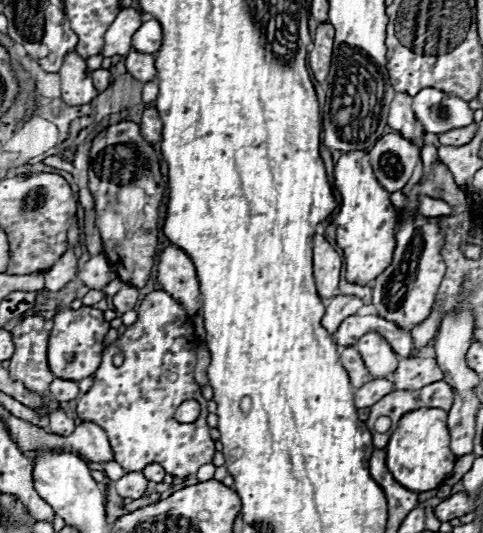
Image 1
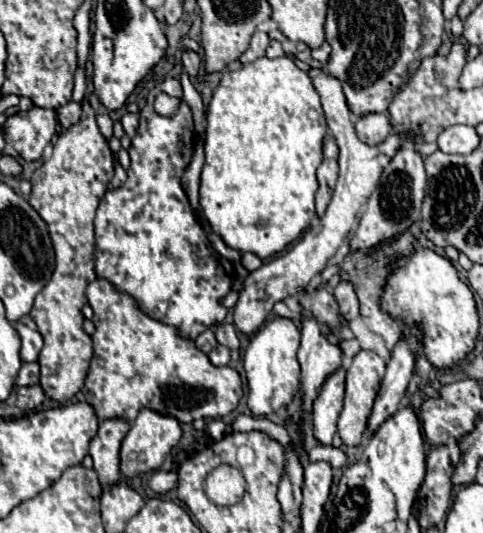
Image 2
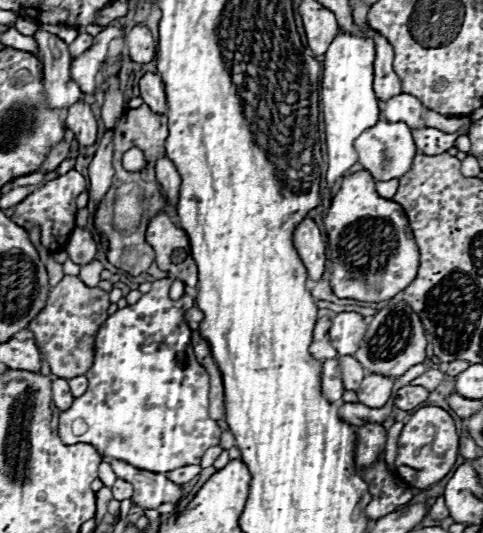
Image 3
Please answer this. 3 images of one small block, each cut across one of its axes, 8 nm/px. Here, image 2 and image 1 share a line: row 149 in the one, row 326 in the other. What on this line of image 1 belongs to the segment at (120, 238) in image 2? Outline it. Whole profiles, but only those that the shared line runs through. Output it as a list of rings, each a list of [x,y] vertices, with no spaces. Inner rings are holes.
[[[156,290],[148,294],[140,308],[138,308],[138,320],[128,326],[122,338],[118,338],[110,348],[102,354],[102,364],[94,374],[94,386],[80,396],[78,400],[78,416],[82,420],[96,422],[100,428],[108,432],[108,440],[114,452],[114,460],[122,464],[124,472],[140,472],[146,464],[158,462],[162,468],[166,468],[168,474],[184,478],[188,474],[196,474],[200,466],[210,464],[214,456],[214,440],[210,438],[210,428],[206,424],[206,400],[202,398],[200,386],[194,382],[194,366],[196,366],[196,336],[194,326],[188,320],[184,308],[172,300],[170,294],[164,290]],[[114,354],[122,354],[124,362],[122,366],[114,366],[112,358]],[[186,400],[198,400],[200,404],[200,416],[196,422],[182,424],[174,418],[176,408]]]

